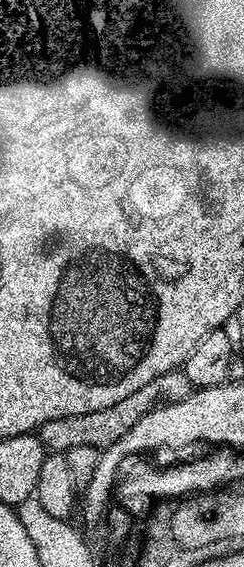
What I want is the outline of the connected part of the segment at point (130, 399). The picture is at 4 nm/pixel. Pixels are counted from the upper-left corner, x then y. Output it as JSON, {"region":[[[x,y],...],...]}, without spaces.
{"region":[[[178,370],[159,374],[159,378],[151,378],[147,386],[139,386],[135,394],[127,394],[115,402],[115,406],[107,406],[107,410],[91,410],[91,414],[71,414],[67,418],[51,418],[51,422],[43,422],[35,435],[43,442],[49,452],[64,452],[71,446],[91,446],[98,450],[110,448],[123,434],[127,434],[139,418],[143,418],[152,408],[160,408],[162,404],[174,404],[187,398],[191,391],[189,379],[184,371]]]}

